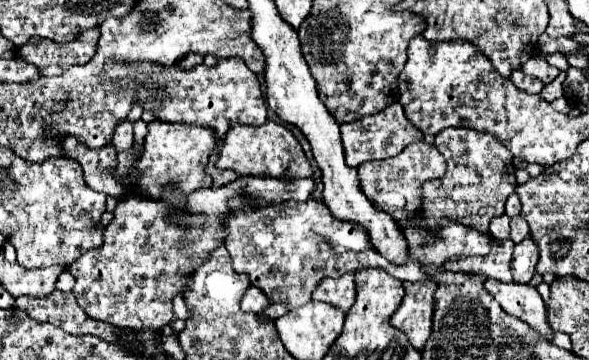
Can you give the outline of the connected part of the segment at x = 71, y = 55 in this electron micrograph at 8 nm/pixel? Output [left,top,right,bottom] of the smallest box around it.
[16,29,98,75]

